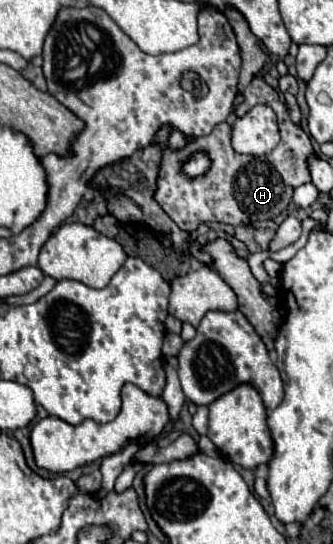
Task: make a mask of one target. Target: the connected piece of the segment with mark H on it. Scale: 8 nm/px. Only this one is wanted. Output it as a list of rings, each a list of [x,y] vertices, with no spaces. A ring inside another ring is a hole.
[[[253,78],[253,82],[241,94],[243,94],[243,102],[235,108],[235,114],[245,114],[255,104],[267,104],[277,114],[281,142],[265,160],[237,154],[231,148],[231,126],[227,122],[217,124],[213,132],[207,136],[185,136],[187,144],[183,148],[169,146],[169,136],[173,132],[169,124],[161,126],[155,134],[153,144],[159,144],[163,148],[163,160],[157,174],[155,200],[181,230],[193,232],[199,224],[213,224],[213,222],[239,226],[239,224],[275,220],[283,210],[287,210],[293,190],[311,180],[305,162],[307,156],[313,152],[309,136],[297,124],[291,122],[289,110],[281,102],[279,94],[269,84],[265,84],[263,78]],[[195,150],[205,150],[213,160],[209,174],[201,180],[185,178],[179,168],[181,160],[185,160]]]

